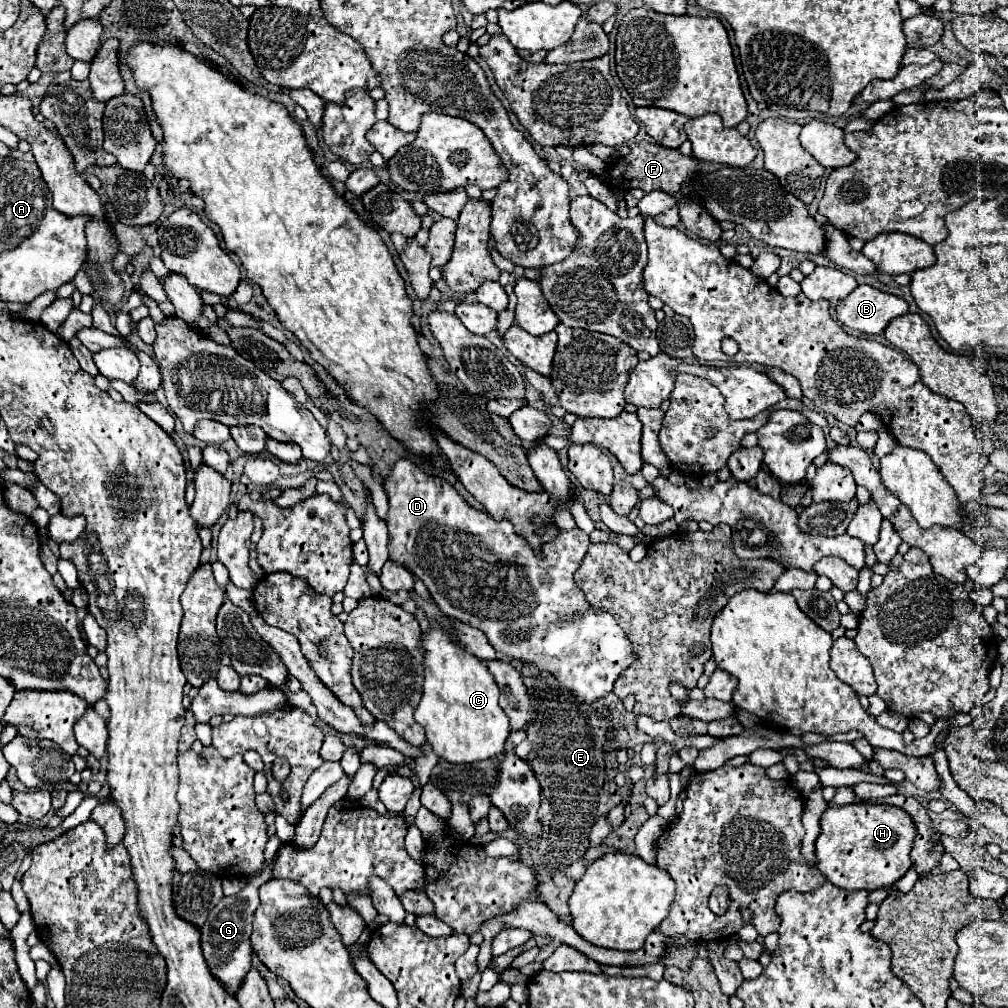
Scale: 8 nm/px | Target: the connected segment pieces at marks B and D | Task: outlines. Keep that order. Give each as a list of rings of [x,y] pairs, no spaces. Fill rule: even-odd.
[[[861,284],[847,298],[839,300],[837,318],[847,328],[867,334],[883,334],[885,326],[907,310],[909,306],[903,298]]]
[[[399,458],[391,470],[391,474],[383,480],[383,488],[389,496],[389,512],[387,512],[387,526],[389,526],[389,558],[407,568],[409,572],[413,572],[431,592],[435,604],[441,608],[441,612],[449,618],[455,618],[455,620],[461,620],[465,624],[471,624],[475,628],[479,628],[491,642],[491,646],[507,660],[519,660],[523,664],[533,664],[537,666],[539,670],[547,670],[551,672],[555,678],[559,681],[561,687],[573,692],[576,698],[580,702],[595,702],[603,696],[607,696],[611,690],[613,690],[613,682],[619,678],[619,672],[623,672],[633,660],[635,660],[635,654],[631,650],[631,642],[627,640],[625,632],[619,628],[619,624],[607,614],[607,612],[601,612],[597,608],[593,608],[591,604],[587,604],[587,598],[583,596],[583,592],[579,592],[579,586],[575,584],[573,580],[573,574],[577,572],[579,564],[583,562],[583,556],[591,544],[589,540],[589,534],[585,534],[581,528],[573,528],[573,530],[561,530],[557,526],[553,526],[557,530],[555,538],[551,542],[543,542],[541,550],[535,552],[527,540],[523,536],[519,536],[513,528],[513,524],[509,520],[495,520],[491,514],[487,514],[485,510],[475,510],[473,506],[469,506],[465,502],[465,498],[455,490],[455,486],[447,480],[441,480],[439,476],[433,476],[429,472],[425,472],[421,466],[417,466],[415,462],[407,460],[407,458]]]

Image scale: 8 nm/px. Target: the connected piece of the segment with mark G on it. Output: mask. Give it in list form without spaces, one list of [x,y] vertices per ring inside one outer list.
[[[267,868],[265,872],[261,872],[259,876],[255,876],[255,880],[251,880],[239,894],[223,898],[213,910],[211,916],[207,918],[207,922],[201,926],[201,948],[205,954],[205,960],[213,972],[215,978],[219,978],[231,992],[237,992],[243,976],[249,972],[251,968],[251,920],[253,920],[253,912],[259,906],[259,886],[271,878],[271,868]]]

